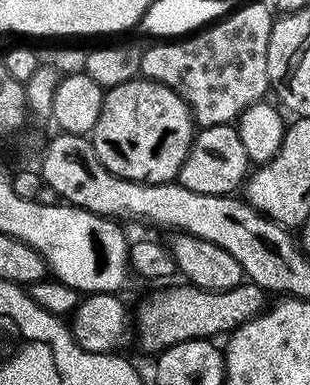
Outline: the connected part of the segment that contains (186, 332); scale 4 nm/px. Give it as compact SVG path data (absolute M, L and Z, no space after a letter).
M248 280L219 293L204 291L189 283L181 284L155 288L158 290L151 297L146 297L139 303L138 314L133 314L132 325L136 333L138 329L138 345L144 352L157 355L176 343L214 339L217 338L217 333L229 334L261 313L268 305L266 290Z

